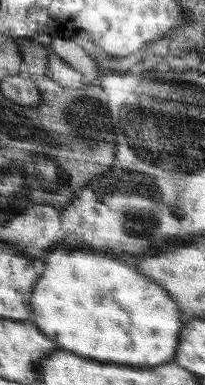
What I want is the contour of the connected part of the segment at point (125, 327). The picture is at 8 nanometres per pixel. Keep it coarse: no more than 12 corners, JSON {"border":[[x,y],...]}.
{"border":[[52,251],[31,321],[62,350],[174,361],[179,303],[122,261]]}

